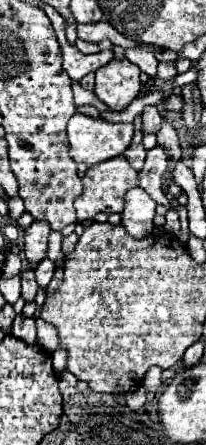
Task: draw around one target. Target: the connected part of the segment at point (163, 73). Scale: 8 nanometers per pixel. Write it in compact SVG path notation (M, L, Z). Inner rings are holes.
M160 62L158 64L158 74L156 74L160 80L168 82L176 76L176 68L174 68L174 62Z

